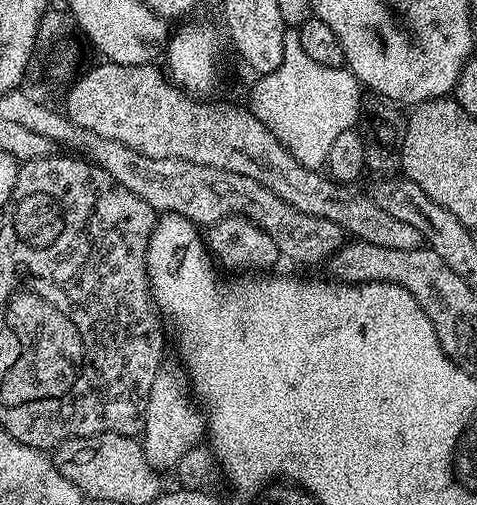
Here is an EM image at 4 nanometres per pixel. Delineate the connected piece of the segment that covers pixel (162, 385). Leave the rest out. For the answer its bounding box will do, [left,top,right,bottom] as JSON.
[139,372,207,472]

